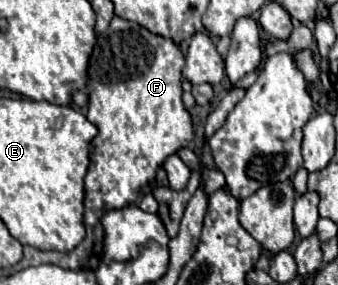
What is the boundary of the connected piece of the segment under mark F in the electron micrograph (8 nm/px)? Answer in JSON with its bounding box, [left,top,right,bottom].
[23,17,193,269]

